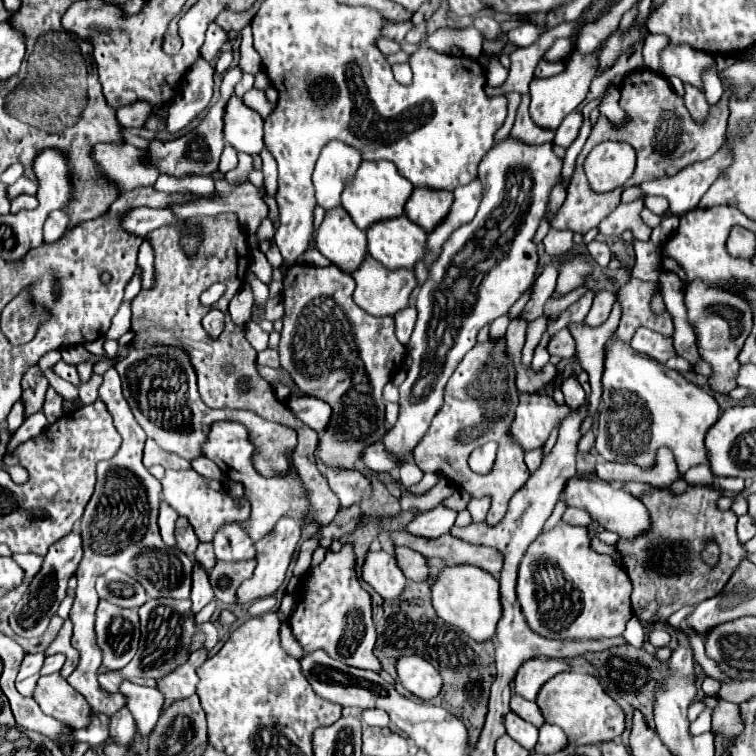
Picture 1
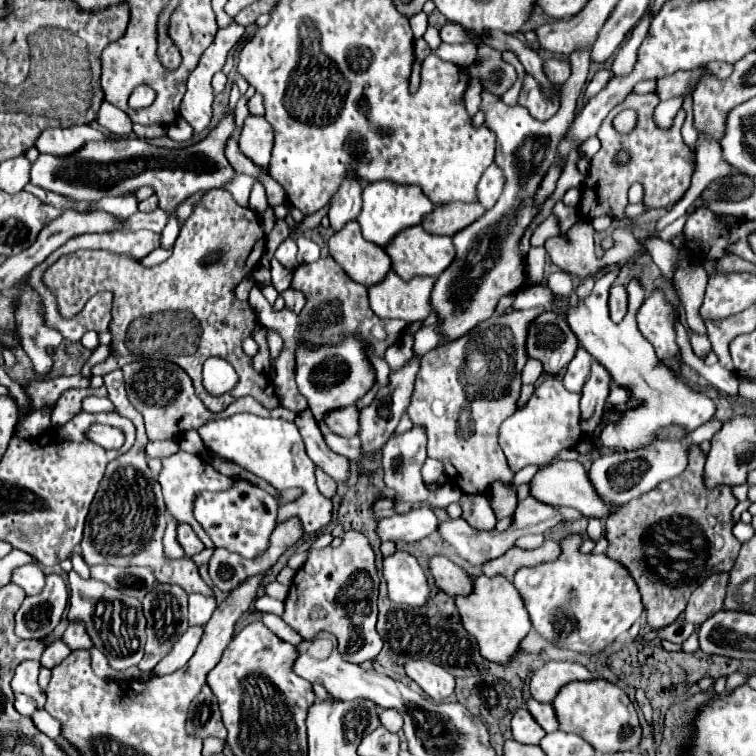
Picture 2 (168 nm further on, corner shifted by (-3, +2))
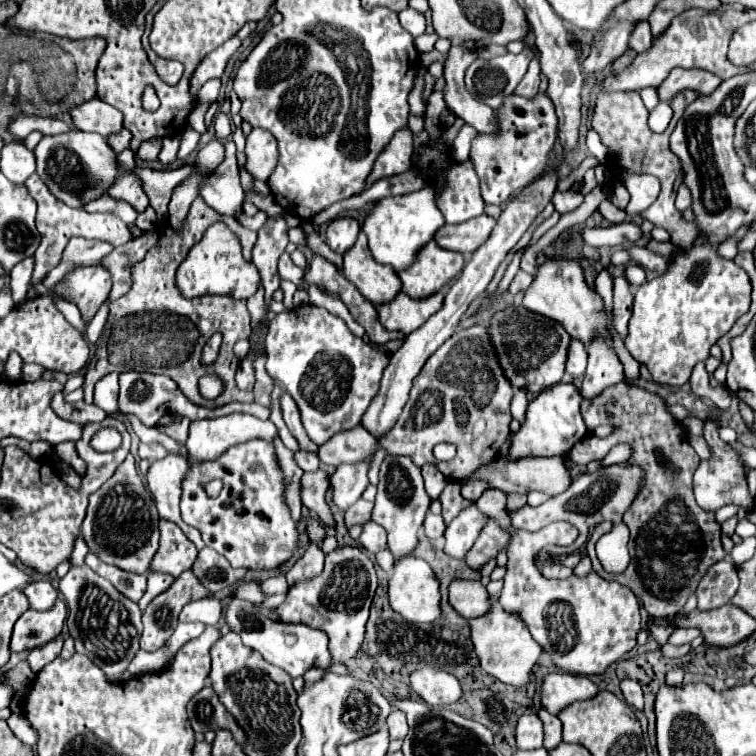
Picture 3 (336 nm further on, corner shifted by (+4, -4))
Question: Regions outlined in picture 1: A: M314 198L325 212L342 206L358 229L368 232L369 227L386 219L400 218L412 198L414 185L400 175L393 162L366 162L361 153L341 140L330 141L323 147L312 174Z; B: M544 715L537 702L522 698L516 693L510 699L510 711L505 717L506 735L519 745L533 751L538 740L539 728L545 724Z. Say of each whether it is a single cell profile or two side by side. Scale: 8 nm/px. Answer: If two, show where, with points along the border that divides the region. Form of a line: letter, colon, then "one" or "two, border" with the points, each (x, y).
A: two, border (362, 160), (353, 179), (344, 187), (340, 195), (342, 205)
B: two, border (510, 710), (524, 718), (538, 728)

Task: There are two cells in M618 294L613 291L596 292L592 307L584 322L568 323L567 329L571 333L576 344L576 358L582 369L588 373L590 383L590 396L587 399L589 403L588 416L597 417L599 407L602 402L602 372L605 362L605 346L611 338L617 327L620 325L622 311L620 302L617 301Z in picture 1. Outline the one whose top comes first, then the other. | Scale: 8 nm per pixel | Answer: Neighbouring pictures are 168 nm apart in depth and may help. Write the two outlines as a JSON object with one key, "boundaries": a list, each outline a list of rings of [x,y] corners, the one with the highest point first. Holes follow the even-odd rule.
{"boundaries":[[[[610,290],[596,292],[592,307],[585,320],[587,326],[598,327],[607,322],[617,298],[618,294]]],[[[620,302],[614,304],[607,322],[598,327],[587,326],[586,322],[568,323],[567,329],[576,344],[576,358],[588,373],[590,396],[588,416],[597,417],[602,402],[602,372],[605,362],[605,346],[620,325],[622,311]]]]}

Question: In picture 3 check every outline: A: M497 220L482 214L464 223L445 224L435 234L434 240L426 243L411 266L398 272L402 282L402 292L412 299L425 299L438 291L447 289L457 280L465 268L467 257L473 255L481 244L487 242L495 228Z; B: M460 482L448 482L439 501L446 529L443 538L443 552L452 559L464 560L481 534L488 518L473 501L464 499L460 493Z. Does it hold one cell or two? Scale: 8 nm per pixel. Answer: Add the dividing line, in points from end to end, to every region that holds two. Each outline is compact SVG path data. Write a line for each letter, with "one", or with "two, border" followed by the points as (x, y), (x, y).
A: two, border (433, 240), (441, 247), (461, 252), (466, 257)
B: two, border (473, 504), (466, 506), (446, 526)

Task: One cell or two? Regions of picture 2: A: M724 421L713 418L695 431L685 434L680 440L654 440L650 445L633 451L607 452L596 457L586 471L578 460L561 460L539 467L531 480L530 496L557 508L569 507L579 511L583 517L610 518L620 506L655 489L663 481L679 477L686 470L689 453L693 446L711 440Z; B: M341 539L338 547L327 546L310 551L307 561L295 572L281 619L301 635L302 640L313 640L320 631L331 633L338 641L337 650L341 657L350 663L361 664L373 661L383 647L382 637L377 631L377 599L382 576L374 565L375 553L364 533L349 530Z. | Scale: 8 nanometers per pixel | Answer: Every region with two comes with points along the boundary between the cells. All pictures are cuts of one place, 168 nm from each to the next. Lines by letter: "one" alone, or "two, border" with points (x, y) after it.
A: two, border (587, 471), (592, 487), (607, 502), (614, 504), (618, 508)
B: one

